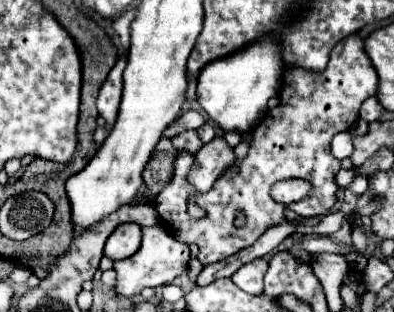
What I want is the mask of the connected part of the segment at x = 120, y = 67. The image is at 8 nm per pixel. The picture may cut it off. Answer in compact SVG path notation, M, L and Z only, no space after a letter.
M120 57L118 63L108 73L108 79L100 87L98 111L106 119L108 127L112 127L116 123L116 115L118 115L118 107L120 107L120 99L122 99L122 71L124 71L124 67L126 67L126 59Z

